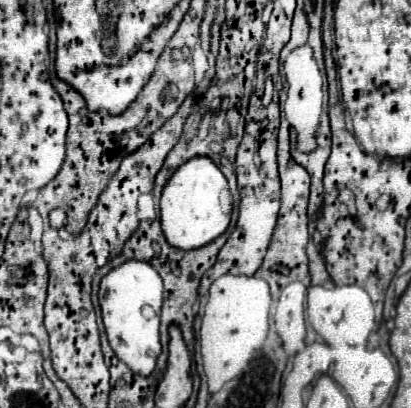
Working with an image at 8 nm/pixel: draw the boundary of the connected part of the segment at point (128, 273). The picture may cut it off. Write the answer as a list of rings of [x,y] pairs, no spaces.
[[[129,260],[119,268],[113,268],[103,276],[99,286],[99,304],[103,312],[103,324],[107,330],[109,346],[133,372],[149,376],[155,370],[155,362],[161,354],[159,342],[159,312],[163,304],[163,282],[151,264],[141,260]]]

